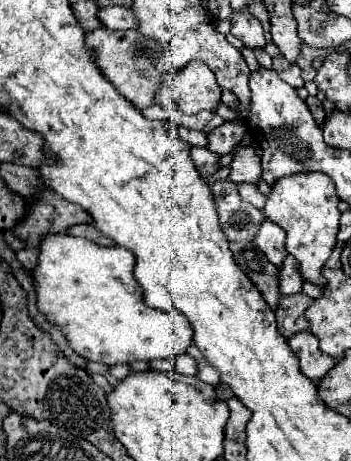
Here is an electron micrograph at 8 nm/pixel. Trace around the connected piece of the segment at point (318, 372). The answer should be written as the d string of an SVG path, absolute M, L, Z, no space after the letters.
M303 331L303 333L293 335L289 339L289 347L297 353L297 357L301 361L301 371L313 383L319 383L325 377L325 373L335 365L335 359L321 353L319 339L311 331Z

